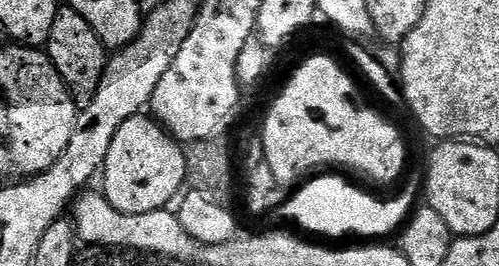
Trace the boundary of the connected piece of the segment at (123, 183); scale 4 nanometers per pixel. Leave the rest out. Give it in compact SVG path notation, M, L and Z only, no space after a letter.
M142 113L128 119L119 129L119 133L115 133L115 141L111 141L111 149L105 158L104 174L103 194L107 197L107 201L111 201L111 205L115 209L128 215L142 215L143 213L160 211L168 208L169 202L173 198L175 198L174 200L178 198L177 190L181 186L186 186L185 151L182 144L178 143L156 119Z

